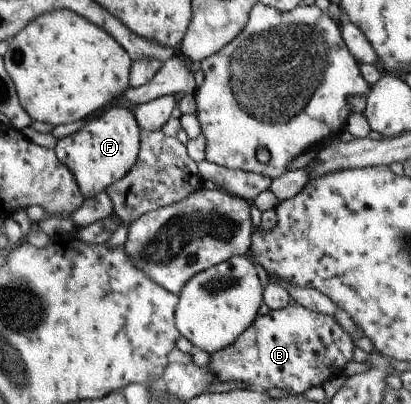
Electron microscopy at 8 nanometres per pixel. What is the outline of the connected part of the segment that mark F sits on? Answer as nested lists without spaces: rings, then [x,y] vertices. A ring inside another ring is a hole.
[[[112,103],[86,119],[85,124],[72,135],[59,139],[53,152],[60,163],[72,174],[79,192],[84,199],[94,197],[111,183],[120,179],[134,165],[139,145],[140,131],[134,114],[126,107]]]

